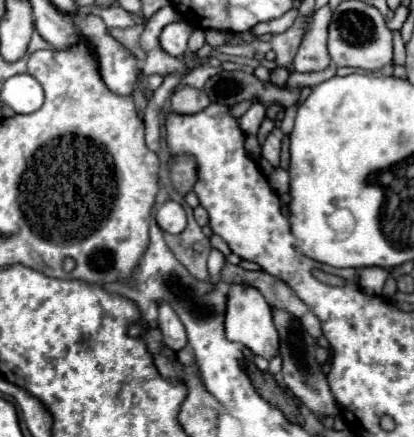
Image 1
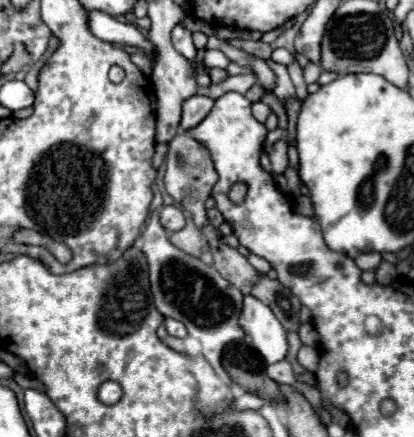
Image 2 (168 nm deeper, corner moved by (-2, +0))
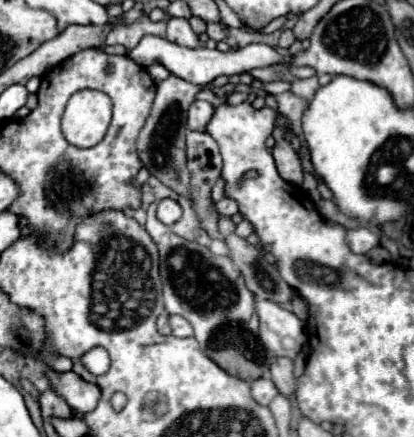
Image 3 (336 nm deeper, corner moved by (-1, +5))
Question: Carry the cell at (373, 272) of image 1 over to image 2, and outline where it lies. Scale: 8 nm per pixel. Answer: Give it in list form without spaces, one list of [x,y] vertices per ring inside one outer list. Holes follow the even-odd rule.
[[[369,252],[369,254],[359,254],[355,258],[357,266],[361,270],[377,270],[379,264],[381,264],[381,254],[375,254],[375,252]]]

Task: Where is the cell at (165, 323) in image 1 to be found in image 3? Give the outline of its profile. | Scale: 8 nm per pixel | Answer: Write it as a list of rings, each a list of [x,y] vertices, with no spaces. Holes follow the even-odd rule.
[[[172,315],[170,317],[170,327],[172,327],[172,335],[174,337],[192,337],[194,335],[190,323],[180,315]]]

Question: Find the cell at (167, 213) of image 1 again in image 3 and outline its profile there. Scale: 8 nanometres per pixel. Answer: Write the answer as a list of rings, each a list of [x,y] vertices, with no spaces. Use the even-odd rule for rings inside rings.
[[[162,199],[158,203],[158,219],[164,223],[164,225],[172,225],[180,219],[182,215],[182,209],[180,205],[174,201],[174,199]]]

